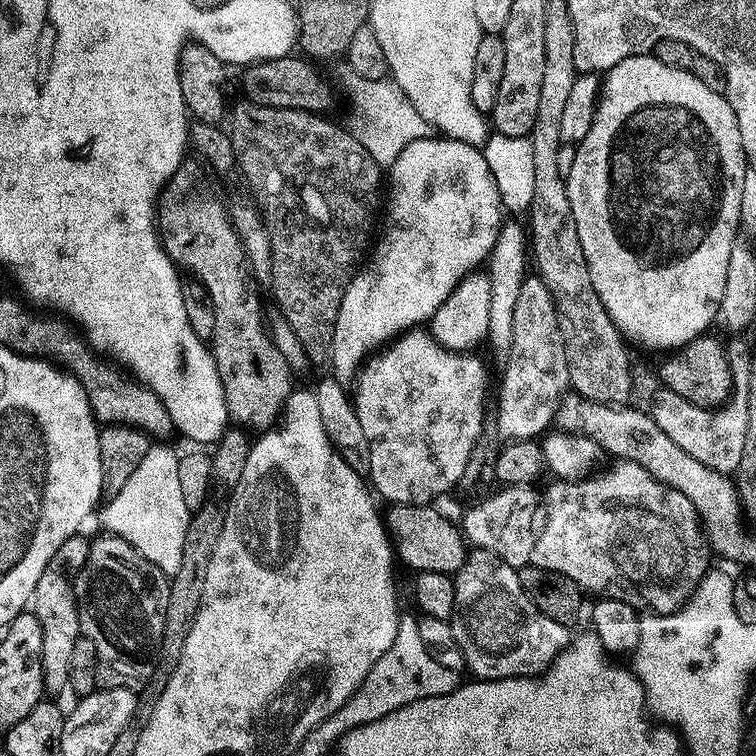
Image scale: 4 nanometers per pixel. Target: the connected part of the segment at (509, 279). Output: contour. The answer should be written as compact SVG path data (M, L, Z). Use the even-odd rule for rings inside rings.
M512 220L501 223L500 233L492 247L492 253L488 256L486 261L486 275L490 282L490 316L488 334L486 337L487 347L492 347L492 352L500 358L506 358L510 354L510 346L514 342L514 306L518 303L518 294L522 290L522 282L526 278L524 267L530 264L530 236L518 221Z

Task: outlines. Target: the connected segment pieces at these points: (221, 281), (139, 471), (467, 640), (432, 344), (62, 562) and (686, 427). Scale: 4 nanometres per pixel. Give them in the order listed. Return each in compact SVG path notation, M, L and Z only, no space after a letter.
M212 212L212 216L208 216L208 220L200 220L200 224L204 224L204 228L196 232L196 244L184 252L179 263L188 267L193 272L192 276L203 284L215 313L210 351L222 378L231 423L241 429L253 428L253 433L263 434L281 419L284 403L294 390L294 373L286 358L282 358L269 331L262 328L256 304L248 297L248 284L240 269L241 242L230 220L220 220L220 216Z
M152 446L134 466L134 474L126 481L126 486L118 490L116 496L111 497L103 505L104 524L111 533L123 537L124 540L133 544L154 566L158 566L165 574L175 573L181 565L183 556L183 542L186 539L186 530L189 522L190 511L186 508L185 499L182 498L181 486L178 482L178 466L180 456L168 446Z
M469 559L464 567L461 567L458 572L455 573L454 583L456 589L454 590L454 610L452 611L451 625L452 625L452 639L455 647L460 648L460 652L464 655L464 660L468 663L468 668L473 673L471 674L476 678L483 678L485 680L500 680L503 676L513 676L515 674L523 673L525 670L543 670L552 663L554 657L568 644L570 639L570 632L565 625L560 624L554 618L550 618L541 610L541 608L535 604L532 597L528 595L526 589L522 586L520 581L520 573L513 565L505 562L486 562L484 560L472 560Z
M409 330L397 336L383 350L377 351L363 365L354 387L356 387L356 392L354 390L354 403L358 414L358 422L362 422L362 430L366 434L366 442L370 446L370 466L366 476L377 497L385 496L388 502L395 504L427 505L429 502L436 502L436 499L443 492L450 491L457 481L460 482L463 479L464 471L470 463L471 457L469 456L472 452L472 442L476 438L476 430L481 426L484 418L484 404L480 401L484 396L484 366L476 357L476 354L447 351L437 344L427 331Z
M77 534L66 538L62 546L46 562L46 570L42 570L42 578L38 578L38 586L34 586L34 594L30 601L30 611L38 618L42 626L42 670L44 671L44 691L48 694L60 692L69 687L70 654L74 651L74 642L82 634L76 609L76 595L72 589L74 574L88 557L89 541Z
M660 390L652 408L650 407L650 415L662 430L662 434L666 434L666 438L671 438L677 446L682 446L682 450L686 450L686 454L693 455L703 464L719 472L735 473L742 459L742 448L746 446L747 391L737 391L727 406L719 408L697 408L695 406L676 408L676 404L678 405L676 393Z

